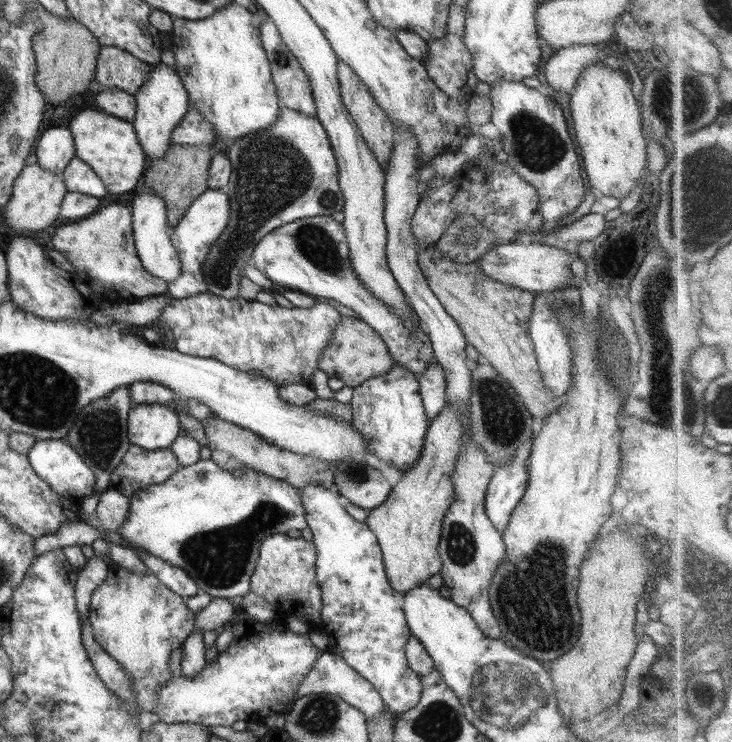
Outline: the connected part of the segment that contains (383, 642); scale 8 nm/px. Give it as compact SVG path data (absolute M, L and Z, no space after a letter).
M318 485L302 487L301 498L306 512L306 522L312 531L312 542L316 547L316 578L322 590L321 630L329 637L327 650L342 657L352 669L362 675L380 694L387 709L398 713L418 705L422 684L420 675L408 664L405 648L411 636L406 623L403 596L398 595L389 584L383 564L383 555L377 536L365 522L356 521L346 509L338 503L338 492Z

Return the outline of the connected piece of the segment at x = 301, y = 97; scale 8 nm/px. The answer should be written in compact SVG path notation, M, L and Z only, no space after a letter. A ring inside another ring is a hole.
M275 23L261 24L259 31L262 46L270 63L280 106L316 117L317 109L310 79L297 58L284 44Z

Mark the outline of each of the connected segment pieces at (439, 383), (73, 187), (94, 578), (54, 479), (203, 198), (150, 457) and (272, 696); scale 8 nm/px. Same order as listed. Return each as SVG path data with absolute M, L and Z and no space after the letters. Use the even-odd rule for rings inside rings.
M438 362L430 363L424 373L417 377L419 393L428 420L434 420L446 408L446 376Z
M74 157L64 169L63 179L68 192L80 192L99 199L109 193L102 179L78 157Z
M108 551L104 557L92 556L90 560L87 560L83 570L77 574L75 598L79 616L82 619L88 618L91 597L98 589L98 586L105 582L105 578L108 575L108 568L111 562L109 553Z
M62 439L37 440L28 454L25 455L28 457L34 472L67 502L72 499L84 500L94 493L97 481L95 474L86 464L82 455L70 446L70 443L66 443Z
M209 188L194 199L183 218L171 230L171 241L176 247L181 262L181 273L176 280L169 282L166 294L172 298L183 299L208 291L202 276L202 263L210 247L219 240L222 231L230 221L230 200L224 190Z
M131 444L122 462L110 476L111 487L130 495L132 489L146 488L151 484L165 483L180 468L180 463L170 447L146 450Z
M234 600L234 619L223 626L225 630L230 627L234 636L228 648L219 652L214 662L208 663L194 677L170 677L155 690L154 712L162 722L232 726L238 720L271 721L291 709L293 693L314 667L321 650L310 641L308 633L291 632L284 616L278 615L265 623L252 620L240 600ZM273 621L277 626L270 628L268 625Z

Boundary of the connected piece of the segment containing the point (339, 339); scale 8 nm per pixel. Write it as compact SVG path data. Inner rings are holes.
M343 316L334 331L330 343L323 348L318 360L319 369L323 370L330 378L338 378L346 386L356 388L362 382L386 374L392 369L394 360L390 357L387 344L382 337L358 317Z

